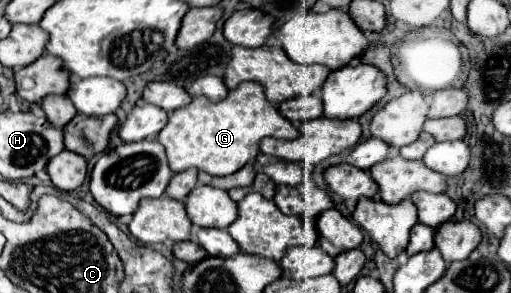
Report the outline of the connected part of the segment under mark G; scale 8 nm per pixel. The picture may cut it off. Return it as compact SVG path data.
M242 82L236 90L232 90L220 102L208 102L208 100L204 100L204 96L196 96L188 106L178 108L172 114L168 114L168 124L160 130L158 142L166 150L168 166L172 168L172 172L198 168L212 176L228 176L232 172L238 172L240 168L244 168L250 160L254 160L258 156L258 152L260 152L258 144L264 136L292 140L298 136L298 128L290 120L284 120L284 116L280 116L280 112L276 110L276 106L268 104L264 90L260 90L260 84Z

